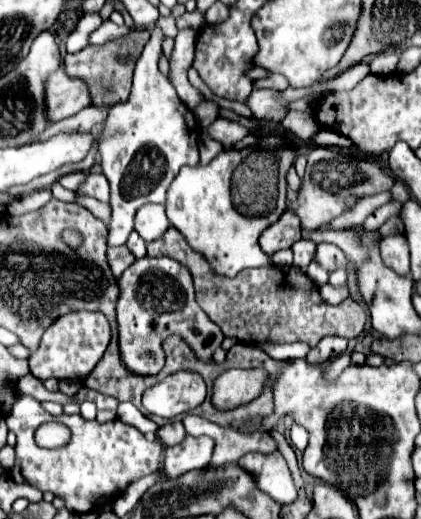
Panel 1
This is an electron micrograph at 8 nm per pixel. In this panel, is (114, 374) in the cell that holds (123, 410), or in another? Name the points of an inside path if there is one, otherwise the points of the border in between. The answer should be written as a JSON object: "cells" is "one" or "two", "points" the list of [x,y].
{"cells":"two","points":[[119,402],[129,401],[130,403],[133,403],[144,415],[146,415],[146,417],[153,419],[159,426]]}

